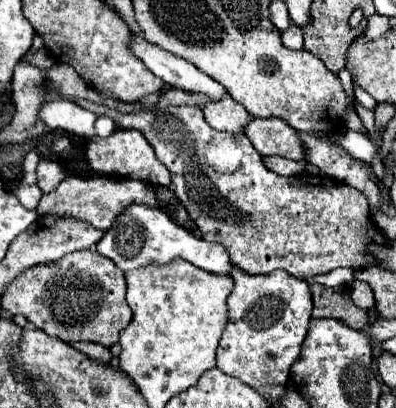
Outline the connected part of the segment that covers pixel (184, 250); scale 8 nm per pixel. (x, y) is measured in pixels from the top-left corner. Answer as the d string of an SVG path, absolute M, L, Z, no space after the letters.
M129 206L129 210L117 218L113 228L109 228L107 234L97 242L97 252L111 258L123 272L137 270L147 264L169 264L175 258L191 262L193 266L213 274L229 274L231 270L229 254L221 248L221 244L195 238L183 226L175 224L165 212L147 206Z

